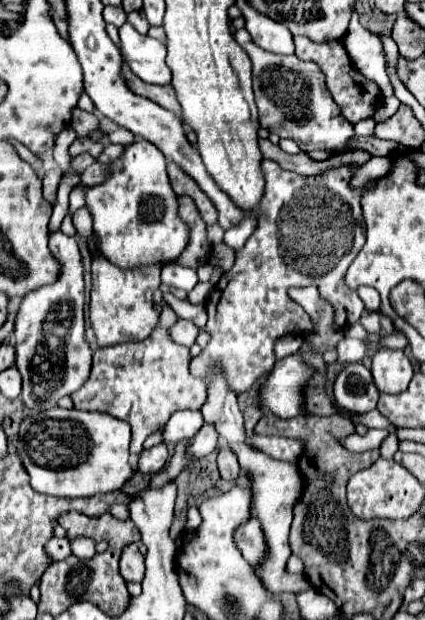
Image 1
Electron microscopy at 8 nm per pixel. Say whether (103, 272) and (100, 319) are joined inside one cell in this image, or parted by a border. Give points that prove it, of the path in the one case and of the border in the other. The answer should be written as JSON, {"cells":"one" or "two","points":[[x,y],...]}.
{"cells":"one","points":[[107,315]]}

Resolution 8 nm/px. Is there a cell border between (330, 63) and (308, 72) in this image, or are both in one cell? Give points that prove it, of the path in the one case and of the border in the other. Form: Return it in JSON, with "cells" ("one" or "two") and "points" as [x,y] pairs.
{"cells":"two","points":[[296,54],[303,61],[312,61],[319,65],[325,74],[327,89],[331,92],[335,103],[341,108],[342,116],[354,125]]}

